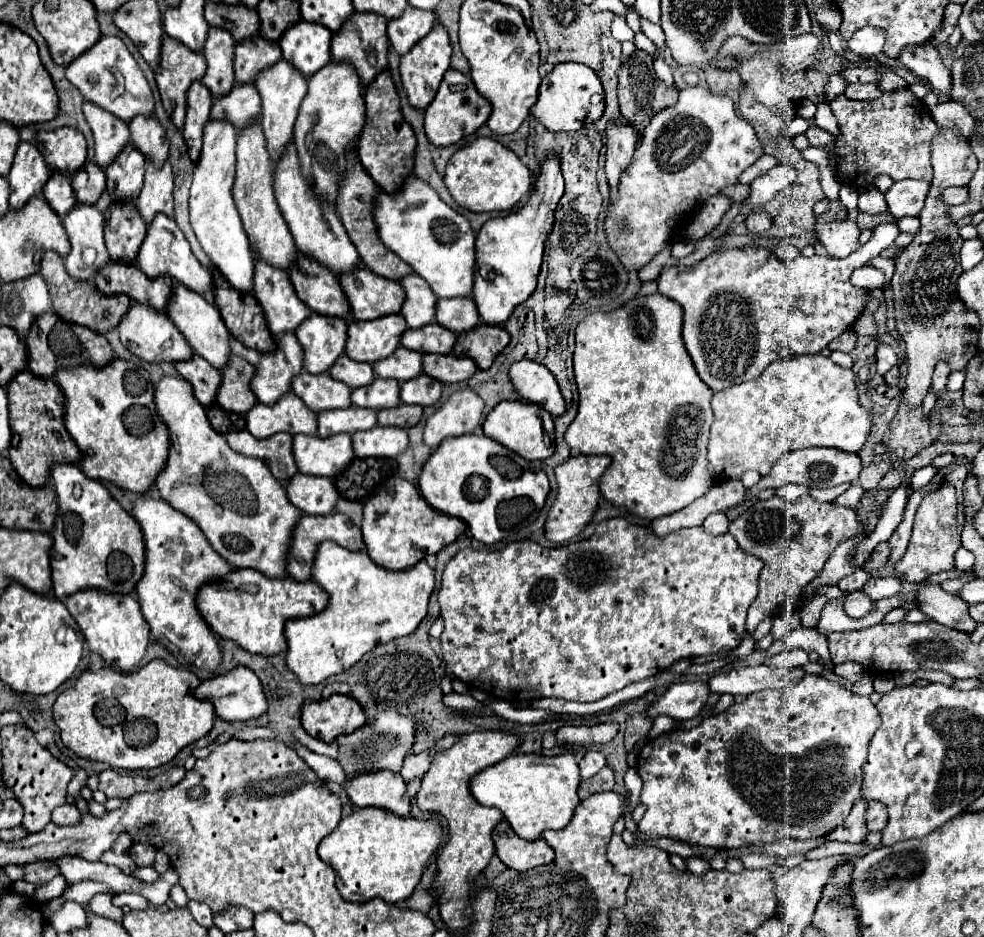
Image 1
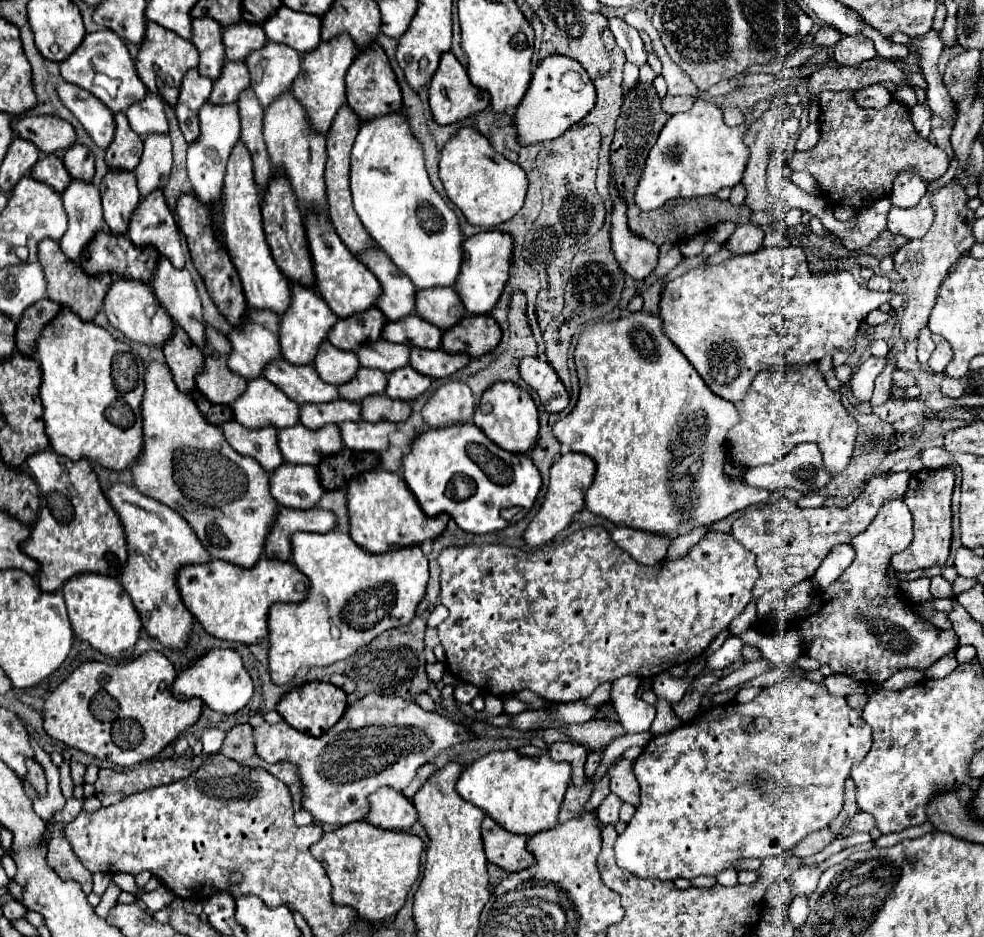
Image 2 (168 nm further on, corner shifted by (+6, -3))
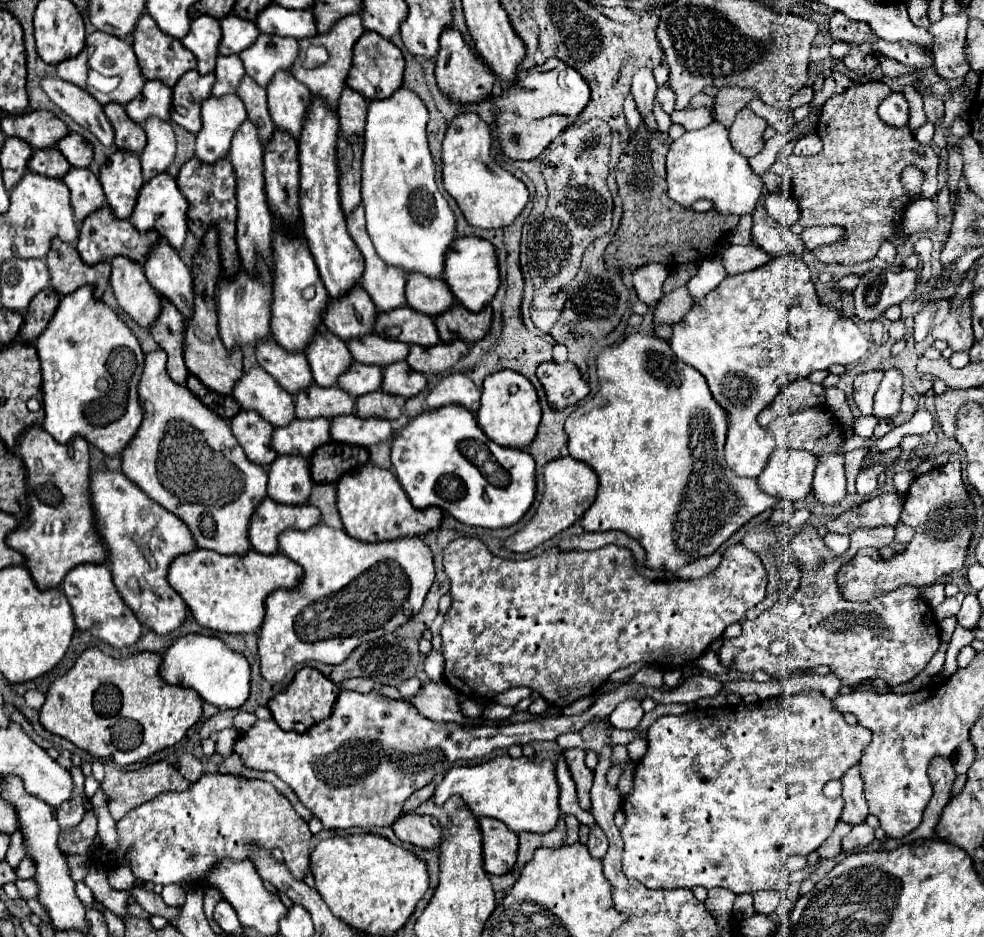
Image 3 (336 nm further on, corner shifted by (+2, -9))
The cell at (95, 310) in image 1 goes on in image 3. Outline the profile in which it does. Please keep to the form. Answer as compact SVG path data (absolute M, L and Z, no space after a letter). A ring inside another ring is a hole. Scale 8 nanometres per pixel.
M52 240L50 252L46 256L46 264L50 268L50 286L60 294L72 294L80 286L94 286L94 298L100 300L108 280L110 280L110 264L102 262L96 266L86 266L80 260L80 254L72 244L62 240Z

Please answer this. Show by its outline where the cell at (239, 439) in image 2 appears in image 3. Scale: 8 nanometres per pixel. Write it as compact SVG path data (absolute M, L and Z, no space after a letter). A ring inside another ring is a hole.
M256 412L236 414L230 426L232 426L232 434L236 434L238 444L244 448L248 460L260 466L270 466L278 458L278 454L270 444L274 426L262 420Z

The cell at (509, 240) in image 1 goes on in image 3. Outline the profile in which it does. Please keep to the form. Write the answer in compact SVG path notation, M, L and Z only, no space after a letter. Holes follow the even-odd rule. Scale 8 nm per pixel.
M466 236L454 240L446 264L444 264L444 280L450 286L456 300L468 308L470 312L480 312L484 306L492 302L500 288L500 274L498 274L498 262L496 262L496 250L488 240Z

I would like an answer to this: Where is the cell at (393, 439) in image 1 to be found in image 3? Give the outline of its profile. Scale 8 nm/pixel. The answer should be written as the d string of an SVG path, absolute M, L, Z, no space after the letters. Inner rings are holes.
M356 414L352 416L338 416L332 420L332 440L340 440L344 444L356 444L362 448L392 440L394 430L388 420L378 420L378 418L368 418L362 420Z

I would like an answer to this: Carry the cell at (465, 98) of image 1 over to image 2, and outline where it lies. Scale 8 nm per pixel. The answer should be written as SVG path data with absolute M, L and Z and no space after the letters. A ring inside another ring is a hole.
M452 52L442 54L440 66L430 80L428 90L430 90L430 108L438 124L452 124L456 120L464 120L476 112L482 112L490 104L490 94L470 82L466 68L458 62L458 58Z

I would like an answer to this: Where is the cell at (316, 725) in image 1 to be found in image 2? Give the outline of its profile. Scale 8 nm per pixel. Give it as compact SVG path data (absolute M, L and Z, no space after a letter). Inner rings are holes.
M306 682L288 694L284 694L276 706L276 712L296 730L310 734L310 736L320 736L328 728L332 728L340 716L346 710L346 692L334 684L326 682Z

